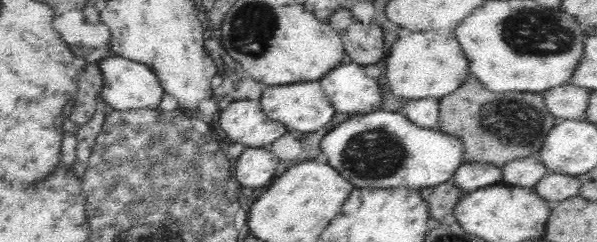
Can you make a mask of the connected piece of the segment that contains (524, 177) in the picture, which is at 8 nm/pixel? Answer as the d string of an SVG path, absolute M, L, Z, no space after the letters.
M537 155L525 157L525 159L511 159L502 165L501 183L507 186L533 188L539 179L547 175L546 167L535 159Z

